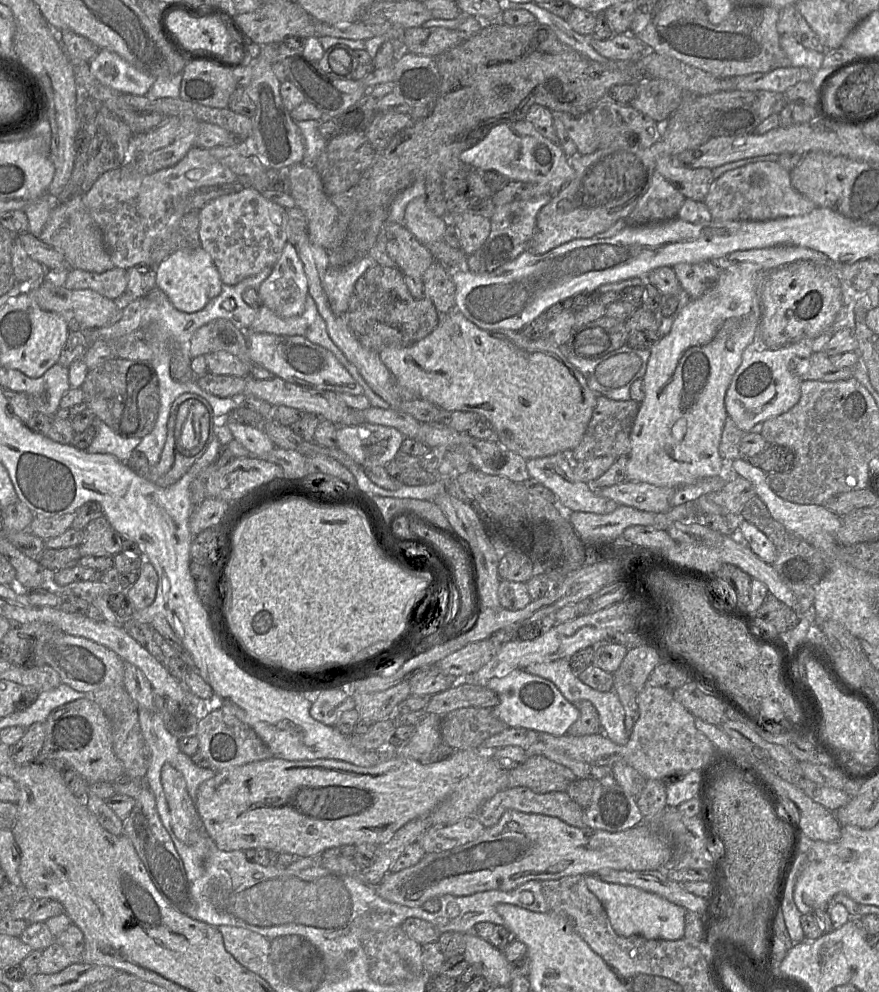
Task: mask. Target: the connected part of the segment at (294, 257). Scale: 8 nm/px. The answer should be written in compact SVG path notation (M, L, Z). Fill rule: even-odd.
M286 242L271 274L257 294L263 304L282 318L300 315L308 295L308 280L294 245Z

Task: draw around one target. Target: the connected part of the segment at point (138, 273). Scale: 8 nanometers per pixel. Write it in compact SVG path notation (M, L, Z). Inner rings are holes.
M137 264L127 270L128 284L125 293L118 300L114 300L124 306L130 302L146 297L156 286L157 265Z

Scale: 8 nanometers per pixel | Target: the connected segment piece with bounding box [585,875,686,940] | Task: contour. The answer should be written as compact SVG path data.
M586 875L588 889L603 905L616 934L623 937L641 936L649 940L679 940L684 936L686 910L660 895L639 888L607 883L595 875Z

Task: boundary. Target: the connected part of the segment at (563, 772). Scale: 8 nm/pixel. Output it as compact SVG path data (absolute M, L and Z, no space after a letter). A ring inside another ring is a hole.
M528 755L525 762L507 771L508 787L526 787L535 793L566 792L568 786L577 779L567 767L555 763L541 755Z

